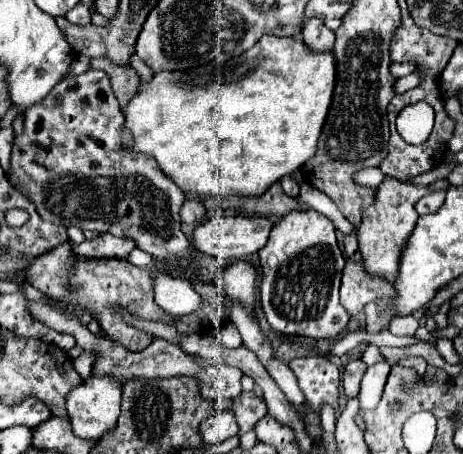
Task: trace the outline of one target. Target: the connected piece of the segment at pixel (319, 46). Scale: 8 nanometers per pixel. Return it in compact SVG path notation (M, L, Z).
M316 15L316 19L310 19L304 29L302 29L302 37L304 37L304 43L308 47L312 47L312 51L316 53L322 53L322 51L330 51L334 47L334 31L324 27L324 19L320 19Z

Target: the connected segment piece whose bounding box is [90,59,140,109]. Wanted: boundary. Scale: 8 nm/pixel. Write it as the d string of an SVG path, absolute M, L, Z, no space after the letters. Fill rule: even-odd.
M90 59L90 69L102 69L110 75L110 83L114 89L114 95L124 109L124 103L136 95L136 87L140 85L140 79L132 67L118 67L110 59Z

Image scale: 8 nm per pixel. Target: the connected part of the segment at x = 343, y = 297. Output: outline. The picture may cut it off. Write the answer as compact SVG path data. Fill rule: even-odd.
M346 261L340 287L340 303L350 317L358 315L366 303L378 303L380 299L396 299L396 289L386 279L374 279L366 273L362 263Z

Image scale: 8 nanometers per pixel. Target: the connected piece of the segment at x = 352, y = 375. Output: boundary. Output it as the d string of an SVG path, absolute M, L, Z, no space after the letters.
M352 359L344 373L342 373L342 385L344 385L344 393L348 397L356 395L360 391L360 379L364 377L364 371L368 369L368 365L362 359Z

